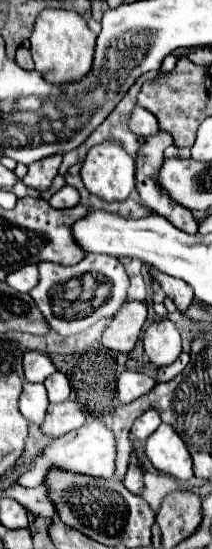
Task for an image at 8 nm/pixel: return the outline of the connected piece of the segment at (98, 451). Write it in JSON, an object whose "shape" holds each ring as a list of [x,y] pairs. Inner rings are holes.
{"shape":[[[88,419],[88,423],[84,427],[80,427],[78,431],[66,433],[58,439],[52,441],[50,447],[44,449],[44,459],[40,459],[34,467],[34,471],[28,471],[24,475],[18,477],[18,485],[22,487],[38,487],[44,483],[48,469],[58,467],[58,469],[66,469],[66,471],[74,471],[74,473],[86,473],[92,477],[102,477],[102,479],[112,479],[114,477],[114,463],[116,463],[116,439],[114,433],[98,419]]]}

